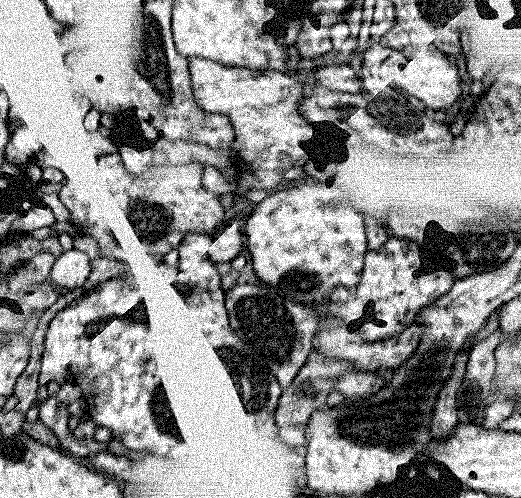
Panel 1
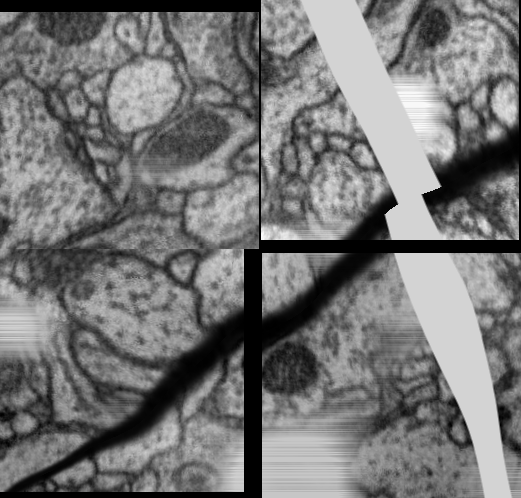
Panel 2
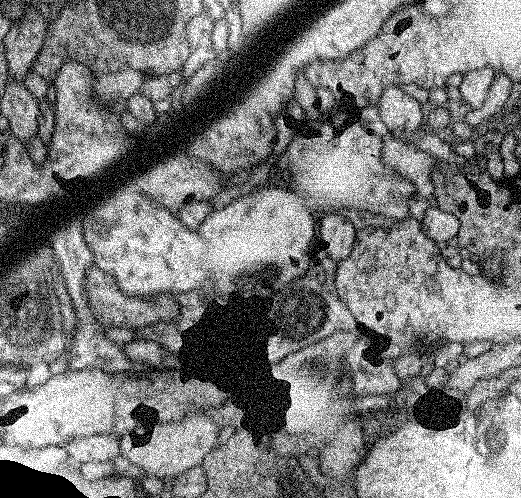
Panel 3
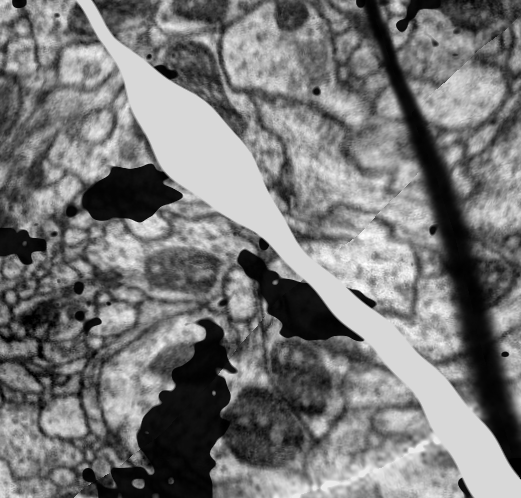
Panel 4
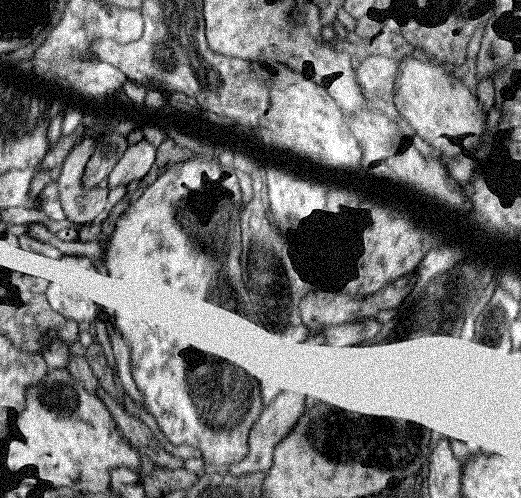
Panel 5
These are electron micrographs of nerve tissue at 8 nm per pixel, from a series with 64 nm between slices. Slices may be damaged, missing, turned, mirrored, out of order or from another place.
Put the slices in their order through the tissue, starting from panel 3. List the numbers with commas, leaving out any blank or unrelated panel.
3, 2, 1, 4, 5

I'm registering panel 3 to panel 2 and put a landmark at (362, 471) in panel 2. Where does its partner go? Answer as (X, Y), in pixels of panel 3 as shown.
(373, 474)

